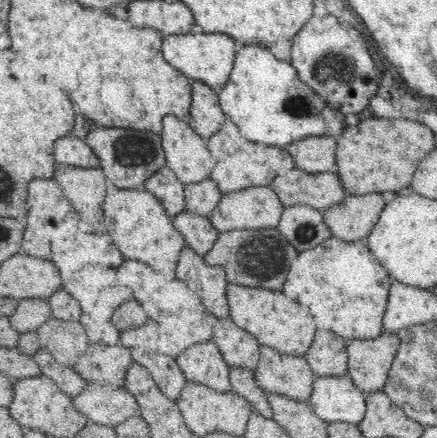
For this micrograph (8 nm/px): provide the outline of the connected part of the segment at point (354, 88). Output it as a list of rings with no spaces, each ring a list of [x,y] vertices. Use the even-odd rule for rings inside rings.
[[[327,15],[325,18],[312,16],[310,20],[294,36],[292,40],[292,54],[290,54],[290,63],[296,68],[296,73],[300,81],[308,84],[313,92],[317,93],[320,99],[326,99],[330,107],[340,109],[342,113],[358,114],[368,106],[368,100],[376,96],[381,74],[378,74],[376,64],[372,61],[372,56],[366,47],[366,43],[356,32],[352,25],[334,15]]]

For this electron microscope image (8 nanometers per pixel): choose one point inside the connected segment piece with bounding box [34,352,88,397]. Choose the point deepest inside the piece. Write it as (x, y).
(66, 378)

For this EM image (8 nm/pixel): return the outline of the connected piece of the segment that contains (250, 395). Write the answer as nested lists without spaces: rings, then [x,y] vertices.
[[[229,367],[229,369],[232,390],[244,397],[254,411],[268,419],[273,419],[272,407],[267,398],[268,393],[257,385],[254,370],[246,367]]]

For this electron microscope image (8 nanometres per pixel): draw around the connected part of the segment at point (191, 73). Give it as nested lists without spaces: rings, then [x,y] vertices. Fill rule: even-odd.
[[[195,30],[184,35],[163,35],[160,50],[166,62],[178,69],[182,75],[192,81],[204,82],[218,93],[231,78],[238,46],[232,37],[224,33],[204,33]]]

